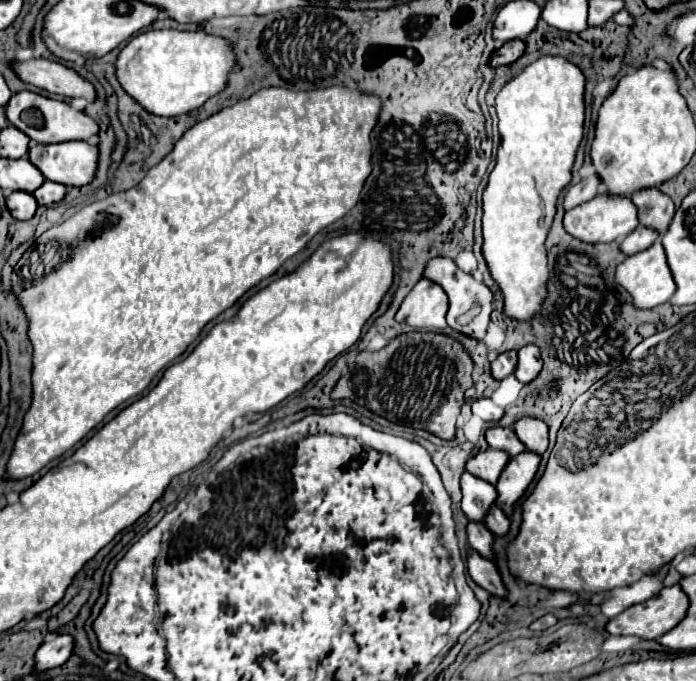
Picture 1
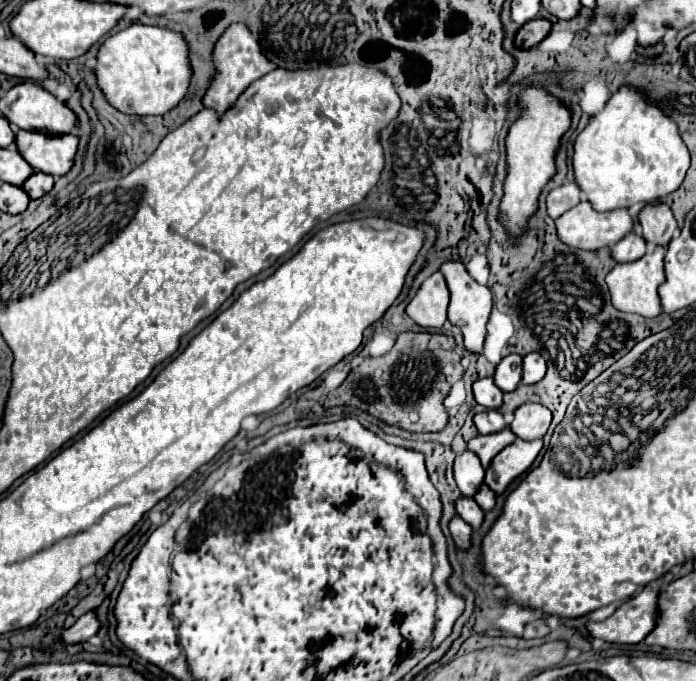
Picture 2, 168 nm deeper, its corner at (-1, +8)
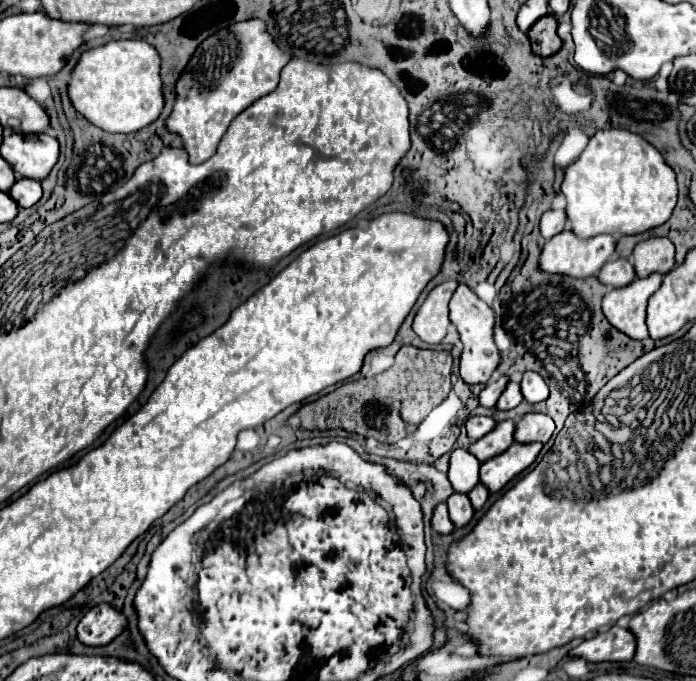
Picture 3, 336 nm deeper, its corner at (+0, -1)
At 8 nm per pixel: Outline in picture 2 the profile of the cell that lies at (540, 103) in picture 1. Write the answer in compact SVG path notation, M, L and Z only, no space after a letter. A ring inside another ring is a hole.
M527 87L521 93L521 117L511 125L507 143L507 177L505 177L505 197L501 201L503 225L519 235L525 231L529 217L537 209L537 199L545 183L555 175L555 153L563 133L569 129L569 109L543 89Z

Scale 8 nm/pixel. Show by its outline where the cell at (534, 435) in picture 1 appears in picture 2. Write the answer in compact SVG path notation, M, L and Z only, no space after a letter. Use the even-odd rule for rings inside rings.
M527 403L515 411L515 419L509 427L519 439L533 441L533 439L541 439L547 433L551 419L553 415L547 407L539 403Z

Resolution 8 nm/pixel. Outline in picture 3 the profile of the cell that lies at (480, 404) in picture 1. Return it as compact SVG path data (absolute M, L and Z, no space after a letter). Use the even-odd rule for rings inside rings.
M500 376L496 382L488 382L488 384L484 386L484 390L480 392L480 396L478 396L480 406L484 406L484 408L494 408L496 402L498 402L498 398L500 398L500 394L502 394L502 390L506 388L506 382L508 382L506 376Z

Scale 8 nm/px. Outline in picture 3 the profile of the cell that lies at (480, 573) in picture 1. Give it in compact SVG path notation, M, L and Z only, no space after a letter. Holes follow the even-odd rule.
M440 504L436 510L434 510L434 516L432 516L432 528L434 532L438 534L452 534L454 532L454 524L452 520L448 518L448 510L446 510L446 504Z

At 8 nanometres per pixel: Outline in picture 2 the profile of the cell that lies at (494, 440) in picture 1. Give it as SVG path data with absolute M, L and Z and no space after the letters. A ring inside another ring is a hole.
M487 409L487 411L481 411L473 417L473 423L477 427L477 431L481 435L489 435L489 433L497 433L505 427L505 421L503 421L503 415L495 409Z

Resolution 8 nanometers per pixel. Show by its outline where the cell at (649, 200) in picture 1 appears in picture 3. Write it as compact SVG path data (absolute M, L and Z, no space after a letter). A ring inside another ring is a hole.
M648 238L638 242L632 252L632 264L636 268L636 276L644 278L652 272L666 274L674 268L674 244L670 238Z

